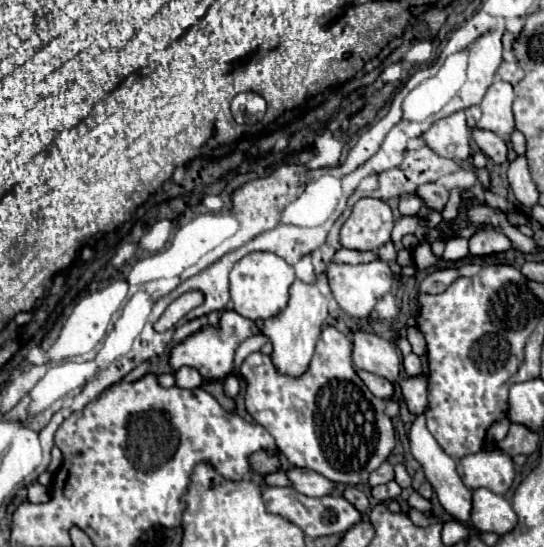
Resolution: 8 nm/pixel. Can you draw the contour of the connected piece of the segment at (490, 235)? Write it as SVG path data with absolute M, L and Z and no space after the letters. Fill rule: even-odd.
M478 229L472 237L470 237L470 255L472 257L484 257L490 253L502 253L508 251L510 239L498 231L498 229Z

